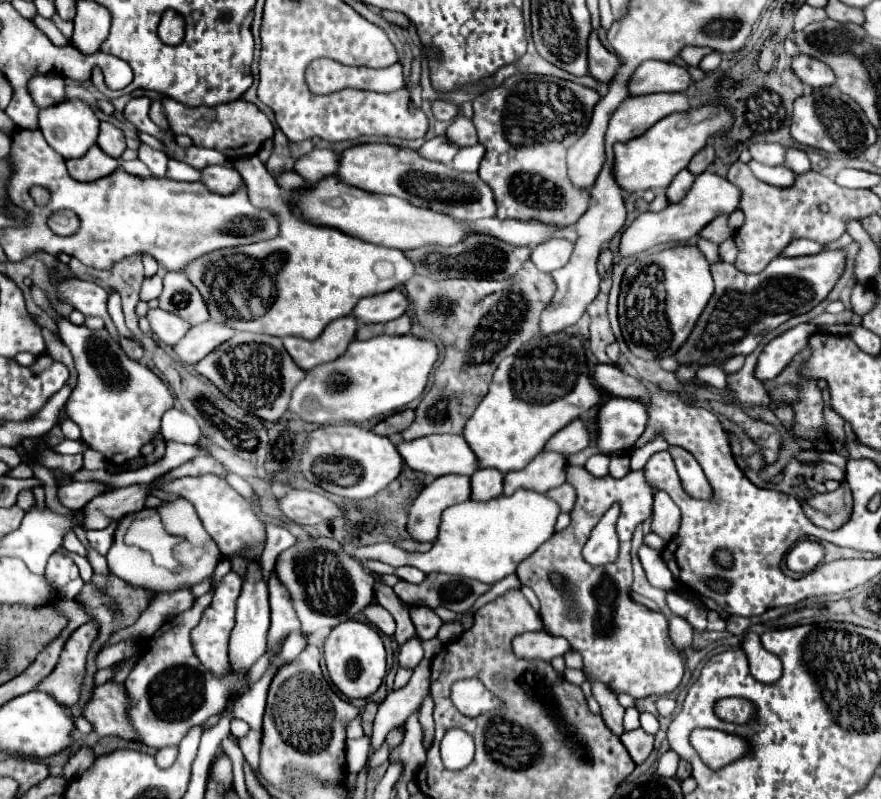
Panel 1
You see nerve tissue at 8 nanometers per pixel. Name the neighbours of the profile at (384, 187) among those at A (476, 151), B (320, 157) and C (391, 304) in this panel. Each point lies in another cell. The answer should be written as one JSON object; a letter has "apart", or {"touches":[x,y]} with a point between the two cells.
{"A":{"touches":[462,171]},"B":{"touches":[338,164]},"C":"apart"}

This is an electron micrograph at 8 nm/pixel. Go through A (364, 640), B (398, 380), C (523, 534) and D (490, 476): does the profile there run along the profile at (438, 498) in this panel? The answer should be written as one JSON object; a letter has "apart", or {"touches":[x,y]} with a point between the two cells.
{"A":"apart","B":"apart","C":{"touches":[441,516]},"D":{"touches":[470,487]}}

